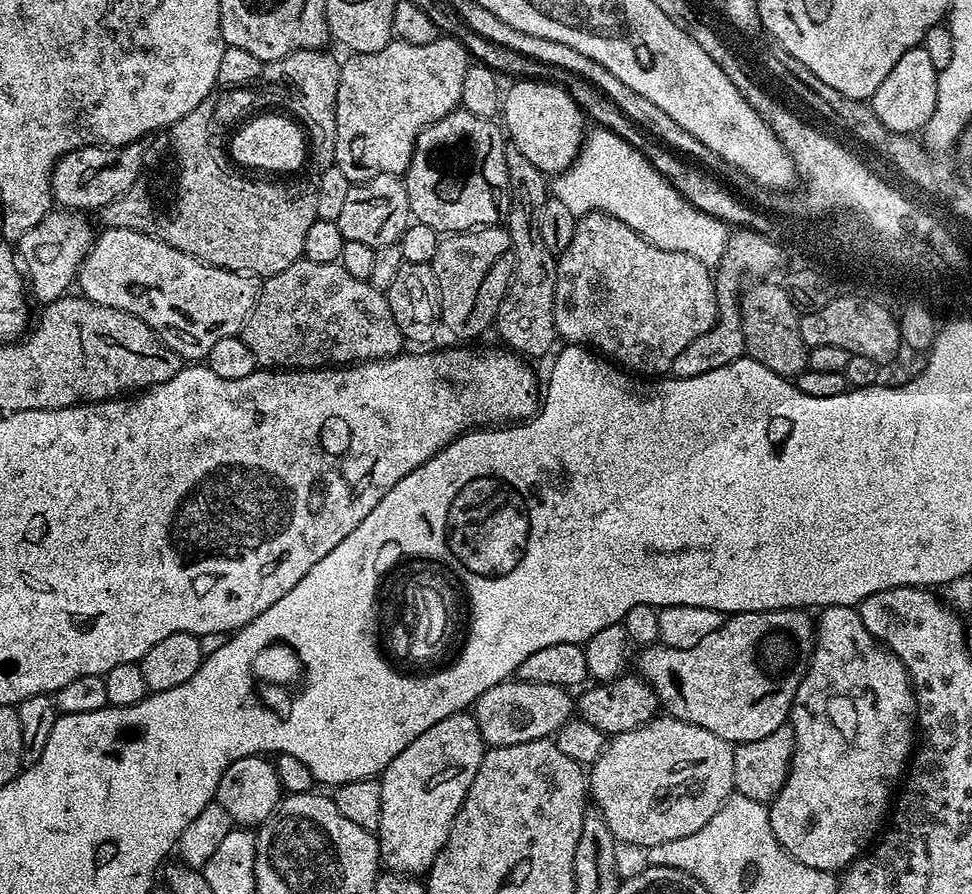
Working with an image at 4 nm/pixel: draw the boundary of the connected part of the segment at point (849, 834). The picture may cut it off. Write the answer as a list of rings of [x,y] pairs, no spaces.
[[[830,606],[819,613],[816,620],[816,647],[812,650],[812,658],[808,662],[806,674],[794,694],[790,723],[794,730],[796,745],[786,782],[779,794],[767,805],[770,814],[770,826],[774,830],[774,838],[778,838],[781,846],[794,858],[798,858],[798,862],[802,862],[802,866],[814,866],[814,870],[836,874],[855,862],[856,857],[873,843],[872,835],[879,830],[880,823],[882,823],[881,828],[885,823],[890,812],[890,801],[905,775],[910,757],[914,752],[914,741],[918,736],[916,696],[912,692],[912,683],[908,677],[908,672],[902,666],[900,659],[891,650],[885,648],[880,641],[873,638],[870,630],[866,630],[859,611],[855,607]]]

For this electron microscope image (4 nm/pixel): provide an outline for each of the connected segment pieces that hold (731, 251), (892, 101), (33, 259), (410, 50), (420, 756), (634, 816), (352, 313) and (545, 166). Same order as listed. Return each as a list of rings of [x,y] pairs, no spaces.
[[[737,227],[726,240],[726,250],[720,263],[714,269],[716,282],[716,324],[702,338],[694,338],[678,358],[674,358],[670,369],[671,375],[678,380],[698,378],[698,374],[706,374],[710,370],[718,370],[718,366],[726,366],[745,355],[743,330],[740,326],[740,297],[745,287],[747,276],[764,278],[780,264],[780,248],[764,232],[756,232],[753,228]]]
[[[922,46],[906,50],[898,62],[894,62],[894,70],[882,78],[882,86],[870,97],[870,106],[876,115],[876,121],[889,132],[916,134],[930,122],[934,114],[934,106],[938,98],[938,70],[934,62],[930,62],[930,54]]]
[[[53,210],[46,214],[46,218],[42,218],[42,222],[38,222],[38,226],[26,230],[26,234],[20,236],[18,260],[30,285],[31,295],[36,295],[41,305],[60,299],[71,289],[68,288],[71,284],[73,287],[80,263],[88,257],[94,231],[92,232],[91,222],[84,216],[87,215],[80,210]]]
[[[441,38],[430,42],[426,46],[414,46],[405,40],[393,39],[382,50],[377,52],[358,52],[347,57],[340,66],[340,81],[338,82],[338,102],[336,103],[336,145],[334,154],[336,155],[335,167],[346,174],[346,178],[353,184],[360,184],[363,180],[369,180],[375,176],[380,176],[384,172],[391,176],[400,176],[410,166],[412,154],[416,150],[416,140],[420,137],[420,132],[424,128],[429,128],[431,124],[436,124],[442,118],[446,118],[452,112],[460,108],[462,98],[462,81],[466,79],[466,70],[470,63],[468,51],[465,50],[456,40],[451,38]]]
[[[465,710],[450,718],[442,718],[442,722],[434,722],[426,734],[418,734],[394,762],[385,768],[379,777],[381,788],[380,824],[378,839],[380,841],[380,858],[385,869],[401,874],[424,874],[438,858],[442,846],[446,846],[446,838],[450,834],[450,826],[470,790],[470,782],[474,782],[474,774],[478,774],[478,766],[482,762],[486,745],[478,730],[475,715]]]
[[[660,714],[649,724],[611,737],[605,743],[600,757],[590,766],[586,788],[591,803],[602,810],[602,818],[606,818],[606,826],[610,826],[613,837],[621,845],[637,844],[640,850],[646,850],[674,838],[686,838],[686,834],[702,830],[702,826],[706,826],[706,822],[718,814],[720,807],[734,792],[732,749],[733,745],[727,740],[718,738],[718,734],[710,734],[710,730],[702,730],[702,726]]]
[[[303,258],[261,283],[255,306],[244,321],[240,337],[253,351],[257,365],[268,370],[307,370],[346,366],[350,362],[359,364],[366,360],[395,356],[404,346],[398,322],[390,311],[387,295],[381,289],[368,281],[351,277],[339,261],[322,263]]]
[[[520,78],[502,96],[502,128],[519,152],[526,154],[538,170],[559,174],[570,168],[586,139],[586,116],[560,85],[541,79]]]

